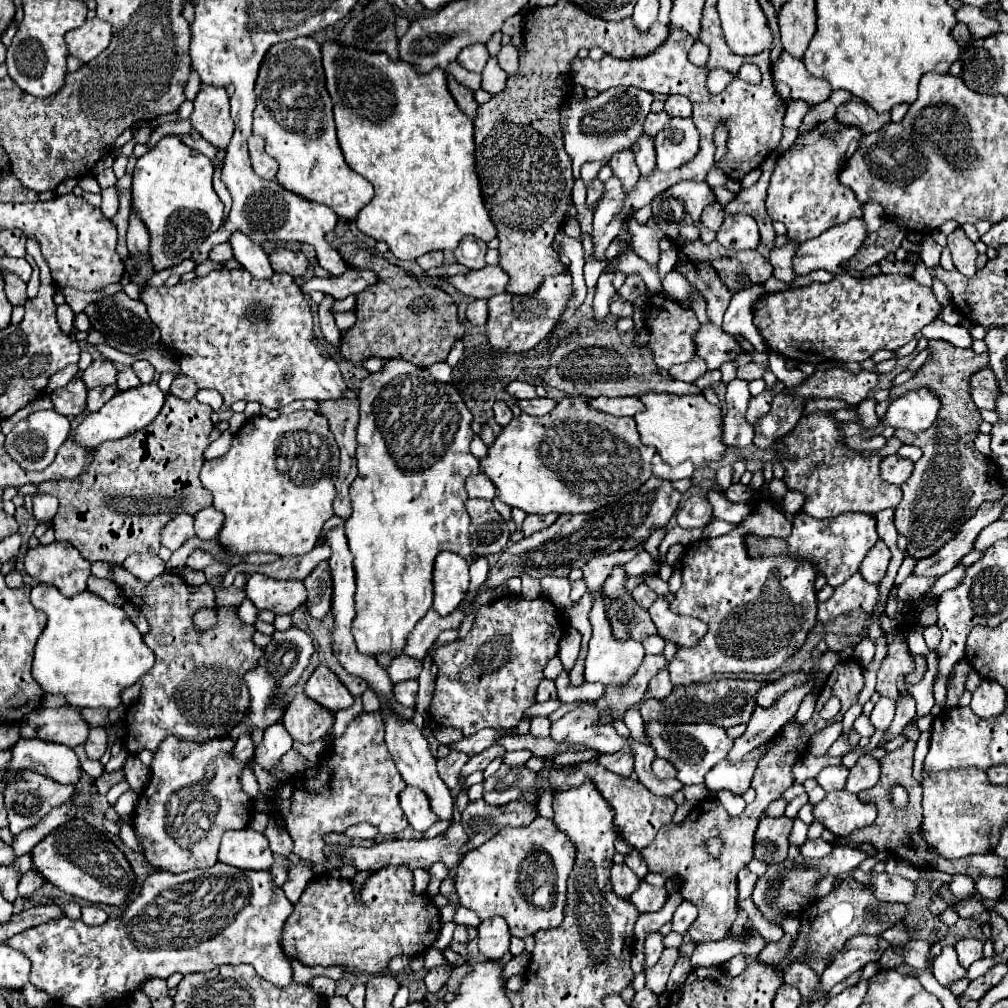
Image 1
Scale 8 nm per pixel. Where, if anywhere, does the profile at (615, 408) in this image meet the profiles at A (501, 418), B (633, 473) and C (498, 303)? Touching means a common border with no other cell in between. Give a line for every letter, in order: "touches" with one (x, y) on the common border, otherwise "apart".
A: apart
B: touches (606, 412)
C: apart

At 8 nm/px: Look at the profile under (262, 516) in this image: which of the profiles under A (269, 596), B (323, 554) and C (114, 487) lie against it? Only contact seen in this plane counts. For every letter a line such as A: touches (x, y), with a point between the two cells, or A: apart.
A: apart
B: touches (299, 554)
C: touches (204, 485)

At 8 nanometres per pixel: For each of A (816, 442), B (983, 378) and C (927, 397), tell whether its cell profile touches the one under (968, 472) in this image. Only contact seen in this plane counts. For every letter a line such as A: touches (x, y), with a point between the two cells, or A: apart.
A: touches (901, 498)
B: touches (968, 387)
C: touches (906, 393)

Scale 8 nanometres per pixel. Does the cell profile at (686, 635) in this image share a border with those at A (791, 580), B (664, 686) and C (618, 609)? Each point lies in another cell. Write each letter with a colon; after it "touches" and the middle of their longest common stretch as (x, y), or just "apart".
A: touches (693, 617)
B: apart
C: touches (652, 621)

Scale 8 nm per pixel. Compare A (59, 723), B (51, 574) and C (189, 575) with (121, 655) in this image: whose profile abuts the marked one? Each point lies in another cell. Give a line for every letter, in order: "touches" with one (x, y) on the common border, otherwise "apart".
A: touches (73, 706)
B: touches (60, 591)
C: apart

